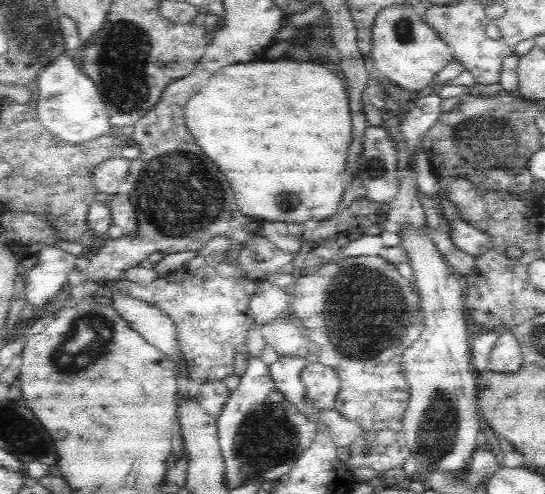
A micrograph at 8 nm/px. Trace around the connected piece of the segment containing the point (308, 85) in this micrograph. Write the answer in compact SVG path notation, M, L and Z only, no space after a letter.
M292 58L286 60L276 60L276 62L248 62L248 64L234 64L218 70L214 78L198 92L185 107L185 125L188 132L196 140L196 144L204 150L204 154L218 164L222 174L226 174L226 180L232 184L234 194L236 194L236 204L240 206L240 212L252 219L259 221L284 222L302 224L307 220L324 220L332 216L338 210L338 204L342 200L344 192L344 170L346 170L346 158L348 158L348 148L352 142L353 126L352 112L350 111L350 96L347 92L346 83L340 80L334 72L333 66L322 64L321 62L298 62Z

